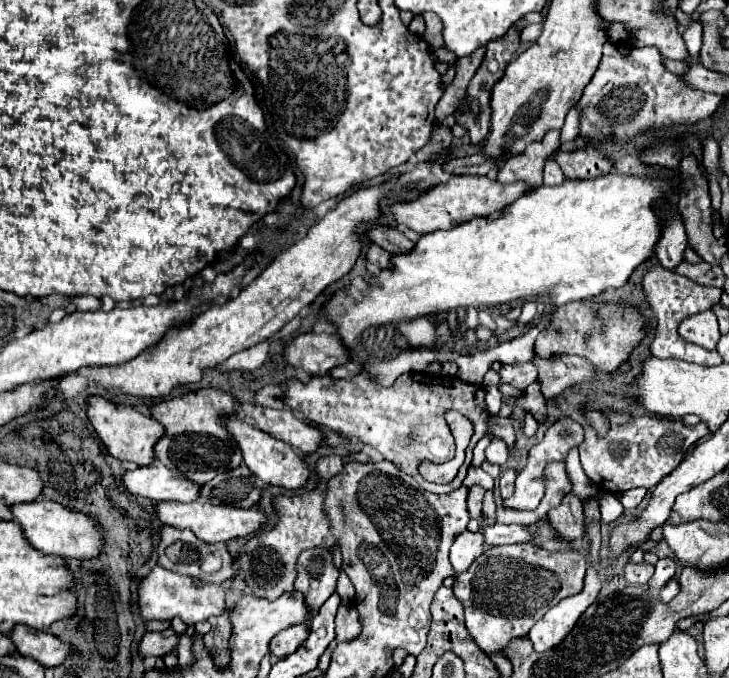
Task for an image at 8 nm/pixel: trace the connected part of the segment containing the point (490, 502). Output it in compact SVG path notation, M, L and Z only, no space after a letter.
M492 490L486 491L483 499L482 512L488 515L488 523L494 523L494 511L497 506L494 502L494 493Z

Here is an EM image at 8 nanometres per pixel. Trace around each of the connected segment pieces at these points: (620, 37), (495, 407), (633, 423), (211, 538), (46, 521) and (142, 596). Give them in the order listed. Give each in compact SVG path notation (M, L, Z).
M610 23L610 31L608 31L608 39L610 41L626 41L628 31L622 23Z
M498 385L486 388L486 404L491 415L497 415L502 404L502 393Z
M568 395L558 399L562 413L584 425L586 439L580 445L582 469L592 479L592 483L606 493L618 493L618 491L622 493L632 487L646 487L646 489L654 487L656 483L660 483L660 479L664 479L664 475L670 475L684 459L684 455L692 449L692 445L708 433L706 423L686 427L682 421L676 419L664 419L654 415L632 417L628 413L606 409L604 413L608 415L612 427L606 437L598 437L582 417L580 409L584 403L588 403L588 399L582 395Z
M158 501L154 505L156 517L170 527L176 529L190 529L198 539L206 543L218 543L218 541L228 541L232 537L246 537L256 533L260 527L266 525L266 517L258 513L256 509L236 509L236 507L216 507L216 505L202 505L198 501L192 503L178 503L178 501Z
M40 497L32 503L12 505L12 517L22 527L26 541L42 553L58 555L58 557L90 559L102 551L102 545L104 545L102 527L90 517L86 517L84 513L74 513L56 501L48 501Z
M158 565L138 583L138 611L142 621L154 621L154 619L172 621L174 617L182 617L186 625L196 625L200 621L206 621L212 615L220 615L226 607L228 607L226 593L220 585L194 581L184 575L166 571Z

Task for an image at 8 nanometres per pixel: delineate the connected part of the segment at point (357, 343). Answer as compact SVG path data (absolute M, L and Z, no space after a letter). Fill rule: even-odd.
M608 173L608 175L602 175L602 177L596 177L596 179L584 179L584 181L570 181L570 179L566 179L562 185L556 185L556 187L538 187L538 189L532 189L532 191L528 191L528 193L524 193L524 195L520 195L520 199L516 199L514 203L510 203L508 207L504 207L504 211L500 211L500 213L496 213L496 215L492 215L492 217L476 217L476 219L470 219L470 221L466 221L466 223L460 223L458 227L454 227L454 229L448 229L448 231L432 231L432 233L428 233L428 235L420 235L420 239L416 241L416 245L412 247L412 251L408 251L408 253L400 253L400 255L392 255L392 269L382 269L378 275L374 275L370 281L368 281L368 289L362 293L362 301L356 301L346 289L342 289L342 291L336 291L324 305L322 305L322 313L324 313L324 319L328 321L328 323L332 323L334 327L336 327L336 335L340 335L340 341L344 343L344 347L348 349L348 351L352 351L352 347L356 347L356 363L360 363L362 365L362 371L364 373L368 373L368 377L372 379L372 381L376 381L376 385L380 385L380 387L388 387L388 385L392 385L394 381L396 381L396 377L398 375L402 375L402 373L410 373L410 371L426 371L428 369L428 365L430 363L434 363L436 361L436 351L432 351L432 349L416 349L416 351L410 351L410 353L404 353L404 355L398 355L398 357L394 357L394 359L390 359L390 361L386 361L386 359L382 359L382 361L374 361L374 355L368 355L368 345L364 345L364 331L368 331L370 327L380 327L380 325L390 325L390 323L398 323L398 321L410 321L410 319L414 319L414 317L422 317L422 315L436 315L436 313L444 313L444 311L450 311L450 309L458 309L458 307L498 307L498 305L512 305L512 303L516 303L516 301L526 301L526 305L530 303L530 301L534 301L536 305L538 305L538 319L532 319L532 321L528 321L528 319L524 319L522 317L522 311L506 311L506 307L504 307L504 313L498 313L496 315L496 311L490 311L490 315L496 319L496 323L506 323L506 329L508 329L508 337L512 335L512 339L508 339L508 341L502 341L502 345L496 345L496 347L490 347L488 349L488 353L482 353L482 355L454 355L454 361L458 363L458 377L460 379L464 379L466 383L482 383L482 377L484 377L484 373L490 369L490 365L494 363L494 361L500 361L500 363L514 363L514 361L532 361L532 355L534 355L534 351L532 351L532 343L536 341L536 337L548 327L548 323L550 323L550 317L552 317L552 313L560 307L560 305L564 305L564 303L570 303L570 301L582 301L582 299L588 299L588 297L592 297L592 295L598 295L598 293L602 293L604 289L608 289L608 287L622 287L626 281L628 281L628 277L632 275L632 269L636 269L644 259L648 259L652 253L654 253L654 245L656 245L656 241L658 241L658 237L660 237L660 225L658 225L658 219L656 219L656 215L652 213L652 201L656 201L658 197L662 197L662 195L666 195L666 197L670 197L670 191L672 191L672 183L668 181L668 179L640 179L640 177L628 177L628 175L620 175L620 173ZM522 321L526 323L528 321L528 335L520 335L522 333Z

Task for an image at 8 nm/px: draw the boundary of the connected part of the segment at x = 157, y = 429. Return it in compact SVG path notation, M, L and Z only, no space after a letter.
M92 395L86 399L86 415L112 457L116 457L120 461L136 463L136 465L150 465L152 463L152 459L154 459L152 447L164 433L164 427L158 421L136 411L130 405L118 405L118 403L104 399L104 397L98 397L98 395Z

